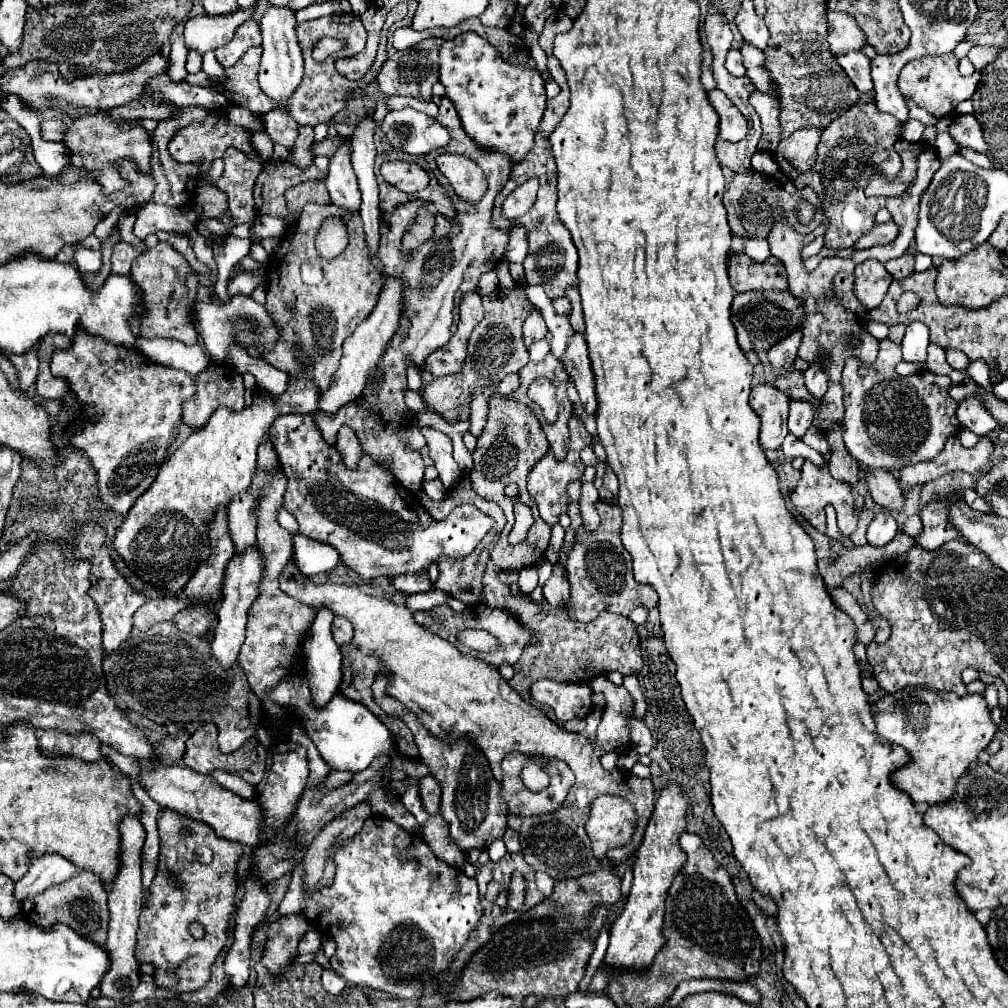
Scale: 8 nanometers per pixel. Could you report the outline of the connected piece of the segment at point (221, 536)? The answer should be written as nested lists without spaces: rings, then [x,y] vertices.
[[[227,512],[219,514],[219,522],[215,522],[215,526],[211,526],[211,558],[207,562],[203,562],[199,566],[199,570],[195,572],[195,576],[187,582],[187,586],[183,588],[183,596],[191,600],[191,604],[181,610],[179,614],[175,614],[173,622],[179,630],[189,632],[193,636],[207,636],[211,632],[211,626],[217,622],[217,606],[221,600],[221,586],[223,586],[223,576],[225,576],[225,568],[227,562],[233,558],[233,546],[231,546],[231,536],[227,534]]]

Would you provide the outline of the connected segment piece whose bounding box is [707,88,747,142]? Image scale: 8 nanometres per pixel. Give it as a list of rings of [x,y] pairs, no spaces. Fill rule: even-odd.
[[[721,90],[707,92],[707,98],[715,112],[719,114],[719,138],[729,142],[739,142],[747,136],[747,118],[727,102],[727,96]]]

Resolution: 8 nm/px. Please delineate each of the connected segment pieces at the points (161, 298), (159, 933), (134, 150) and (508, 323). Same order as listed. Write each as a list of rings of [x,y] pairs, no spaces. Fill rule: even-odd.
[[[159,242],[155,248],[139,254],[131,264],[131,276],[135,276],[137,284],[145,292],[145,306],[147,314],[141,324],[141,338],[173,338],[187,346],[193,346],[197,342],[197,332],[187,322],[187,306],[183,302],[191,302],[197,292],[199,274],[189,266],[185,256],[177,252],[171,244]]]
[[[169,808],[161,810],[157,830],[161,838],[159,868],[149,888],[151,900],[139,916],[135,958],[139,962],[151,962],[157,968],[155,982],[159,986],[173,986],[177,992],[191,992],[209,982],[209,966],[227,942],[229,920],[237,904],[237,862],[243,854],[243,846],[219,838],[209,824],[181,812],[175,814],[175,810]],[[177,878],[181,886],[175,884]],[[191,922],[203,924],[203,940],[191,938],[187,930]]]
[[[106,114],[79,116],[73,120],[69,130],[65,132],[65,146],[71,152],[71,164],[79,166],[83,172],[91,174],[95,178],[95,182],[103,188],[103,194],[119,192],[129,184],[117,168],[119,160],[131,160],[131,162],[135,162],[135,166],[141,174],[145,174],[145,176],[151,174],[151,136],[141,126],[131,128],[129,132],[121,132],[119,126],[124,122],[123,120],[113,120]]]
[[[521,286],[513,290],[497,290],[493,296],[483,298],[485,318],[477,324],[469,338],[469,352],[465,358],[465,366],[455,376],[443,376],[435,378],[431,384],[423,388],[423,402],[429,410],[443,416],[447,422],[467,420],[469,418],[469,402],[471,394],[477,386],[491,386],[497,384],[501,378],[505,378],[511,372],[519,372],[529,362],[529,352],[523,344],[521,336],[521,324],[523,318],[527,318],[527,312],[531,312],[531,302],[527,300]]]

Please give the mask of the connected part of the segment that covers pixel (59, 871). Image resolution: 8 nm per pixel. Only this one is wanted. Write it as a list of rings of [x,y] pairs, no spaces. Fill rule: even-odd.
[[[31,854],[31,868],[29,872],[15,884],[15,898],[23,902],[25,898],[47,890],[49,886],[67,882],[75,878],[77,866],[59,854]]]

